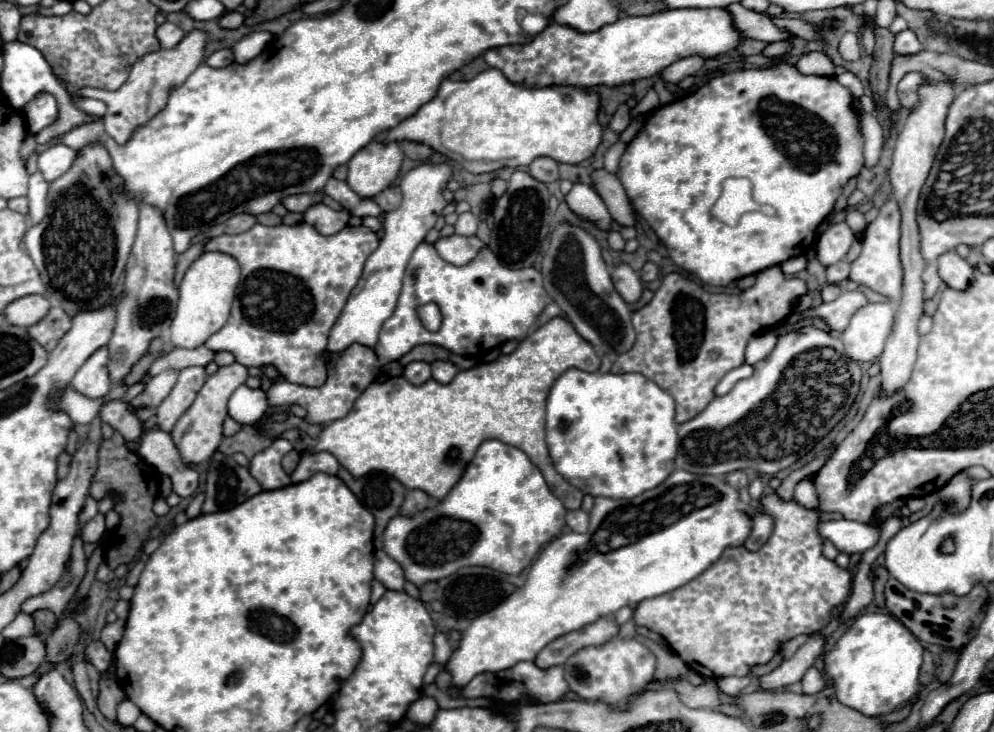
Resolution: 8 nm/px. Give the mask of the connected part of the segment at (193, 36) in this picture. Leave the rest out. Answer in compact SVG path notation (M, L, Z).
M192 31L176 47L160 49L156 53L148 53L140 57L132 65L128 81L118 91L102 91L102 89L84 87L80 95L102 99L108 105L108 113L102 117L106 135L116 139L116 143L126 143L132 137L132 131L136 131L136 127L142 127L144 123L148 123L148 119L154 119L160 111L164 111L164 107L168 105L168 95L172 87L180 87L180 83L184 83L184 79L188 79L188 75L202 63L204 45L206 45L206 33Z

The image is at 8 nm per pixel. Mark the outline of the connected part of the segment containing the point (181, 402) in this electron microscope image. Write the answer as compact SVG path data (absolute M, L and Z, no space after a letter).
M186 367L178 373L178 381L170 395L160 403L156 413L156 425L162 431L172 431L174 423L180 419L180 415L192 405L196 399L196 393L206 381L206 369L204 367Z

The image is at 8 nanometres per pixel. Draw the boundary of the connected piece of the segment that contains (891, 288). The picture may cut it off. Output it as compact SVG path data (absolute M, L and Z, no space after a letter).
M890 199L880 207L878 217L866 227L866 233L862 237L862 253L856 261L852 261L850 279L890 297L892 301L900 301L902 265L900 265L898 239L900 239L900 211L898 211L898 203Z

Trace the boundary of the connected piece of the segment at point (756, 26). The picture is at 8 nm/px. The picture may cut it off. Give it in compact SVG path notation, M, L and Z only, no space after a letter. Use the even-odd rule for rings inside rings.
M740 3L728 5L726 11L732 15L734 27L740 31L740 35L744 35L748 39L758 39L758 41L764 41L764 43L774 43L774 41L782 41L782 39L790 37L788 33L780 31L766 13L748 11L748 9L740 7Z

